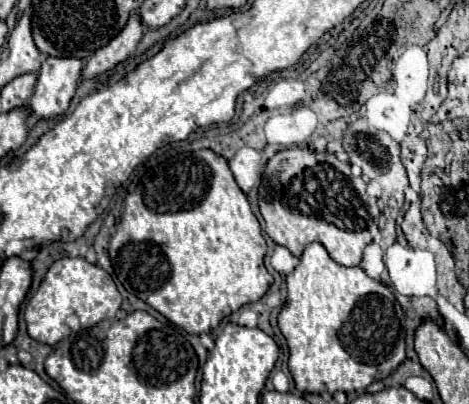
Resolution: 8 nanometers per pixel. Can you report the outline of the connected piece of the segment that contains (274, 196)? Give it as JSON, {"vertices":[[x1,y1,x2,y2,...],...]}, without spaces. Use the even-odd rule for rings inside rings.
{"vertices":[[289,147,277,151,263,171,263,181,259,185,259,211,265,219,265,233,277,243,287,247,295,257,301,257,303,249,319,241,333,261,353,267,361,263,363,249,373,241,373,237,379,233,377,225,381,219,379,201,375,197,367,195,367,183,361,177,355,177,351,173,349,161,339,161,337,155,327,151,309,151,301,147]]}

